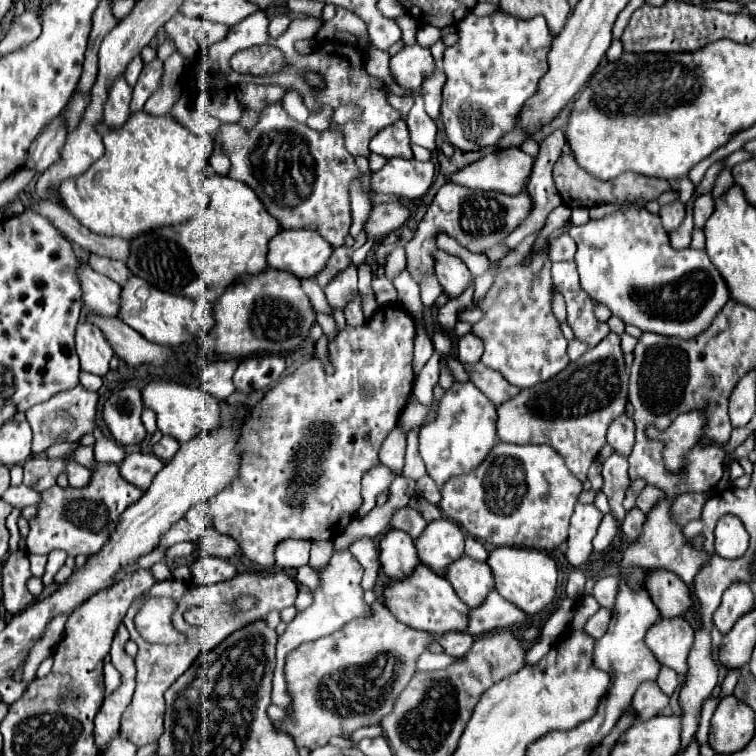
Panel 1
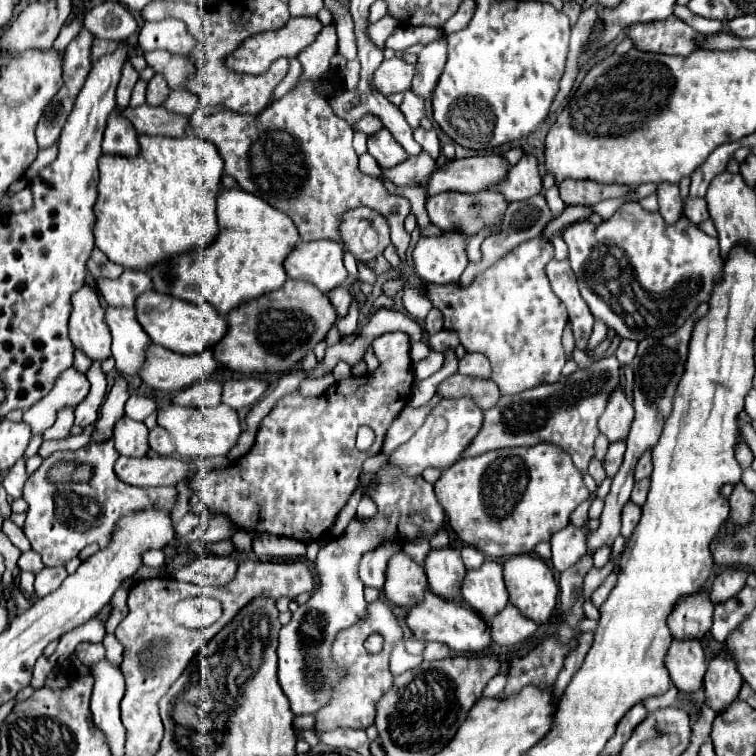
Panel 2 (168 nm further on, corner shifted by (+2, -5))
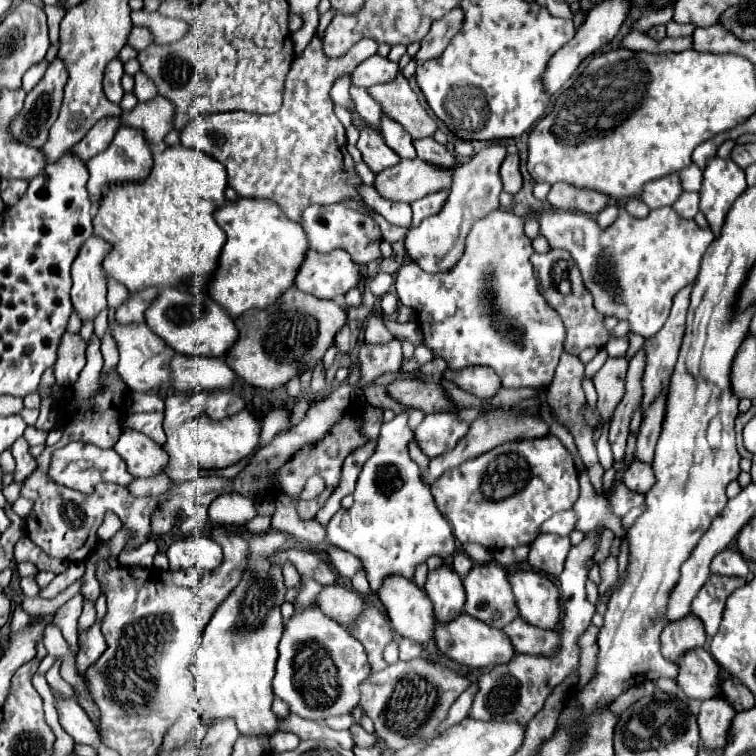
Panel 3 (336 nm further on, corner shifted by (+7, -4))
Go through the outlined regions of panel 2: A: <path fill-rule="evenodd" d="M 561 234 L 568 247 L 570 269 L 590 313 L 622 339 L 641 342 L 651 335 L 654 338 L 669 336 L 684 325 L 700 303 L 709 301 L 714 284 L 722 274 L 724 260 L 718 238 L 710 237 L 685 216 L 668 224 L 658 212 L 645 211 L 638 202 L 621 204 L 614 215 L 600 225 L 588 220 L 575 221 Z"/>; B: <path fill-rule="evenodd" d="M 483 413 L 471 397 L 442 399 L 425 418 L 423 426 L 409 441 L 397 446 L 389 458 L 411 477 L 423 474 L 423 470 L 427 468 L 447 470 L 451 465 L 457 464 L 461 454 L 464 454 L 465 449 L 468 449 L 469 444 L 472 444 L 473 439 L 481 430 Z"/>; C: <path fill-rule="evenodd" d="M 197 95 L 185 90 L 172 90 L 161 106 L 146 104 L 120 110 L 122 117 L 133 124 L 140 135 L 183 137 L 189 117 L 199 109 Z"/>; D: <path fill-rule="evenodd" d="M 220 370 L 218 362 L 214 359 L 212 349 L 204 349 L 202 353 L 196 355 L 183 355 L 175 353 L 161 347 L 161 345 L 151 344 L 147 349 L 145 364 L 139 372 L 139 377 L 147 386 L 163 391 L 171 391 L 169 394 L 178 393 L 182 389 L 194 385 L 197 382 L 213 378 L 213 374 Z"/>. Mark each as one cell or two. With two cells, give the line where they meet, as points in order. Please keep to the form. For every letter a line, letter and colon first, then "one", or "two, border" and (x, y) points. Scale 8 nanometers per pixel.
A: one
B: one
C: two, border (159, 106), (170, 112), (188, 117)
D: one

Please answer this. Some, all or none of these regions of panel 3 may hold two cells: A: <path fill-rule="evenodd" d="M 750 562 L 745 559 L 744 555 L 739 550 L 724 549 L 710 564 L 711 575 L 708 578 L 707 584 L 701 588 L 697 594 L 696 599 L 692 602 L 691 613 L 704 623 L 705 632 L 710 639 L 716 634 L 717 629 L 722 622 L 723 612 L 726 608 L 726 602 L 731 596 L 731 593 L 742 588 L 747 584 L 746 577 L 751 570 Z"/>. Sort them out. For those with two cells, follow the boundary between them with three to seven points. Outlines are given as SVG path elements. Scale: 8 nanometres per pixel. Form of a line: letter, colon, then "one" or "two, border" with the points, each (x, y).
A: two, border (711, 575), (717, 574), (744, 578)

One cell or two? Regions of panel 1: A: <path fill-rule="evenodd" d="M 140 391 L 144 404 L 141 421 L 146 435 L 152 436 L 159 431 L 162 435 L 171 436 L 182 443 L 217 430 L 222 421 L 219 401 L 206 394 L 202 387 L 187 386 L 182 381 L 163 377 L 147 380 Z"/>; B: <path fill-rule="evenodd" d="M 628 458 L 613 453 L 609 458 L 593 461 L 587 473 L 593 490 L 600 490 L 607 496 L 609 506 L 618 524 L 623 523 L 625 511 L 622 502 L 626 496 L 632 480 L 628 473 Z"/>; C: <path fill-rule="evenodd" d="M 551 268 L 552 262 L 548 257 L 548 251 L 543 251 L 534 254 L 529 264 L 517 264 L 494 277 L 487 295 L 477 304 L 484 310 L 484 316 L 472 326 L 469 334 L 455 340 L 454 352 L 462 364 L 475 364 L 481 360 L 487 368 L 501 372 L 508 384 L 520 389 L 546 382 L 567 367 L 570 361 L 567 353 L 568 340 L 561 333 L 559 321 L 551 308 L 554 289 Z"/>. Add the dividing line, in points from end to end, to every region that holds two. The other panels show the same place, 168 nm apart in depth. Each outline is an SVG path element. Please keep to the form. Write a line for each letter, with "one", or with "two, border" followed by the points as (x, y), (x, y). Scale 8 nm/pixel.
A: two, border (144, 407), (147, 407), (155, 414), (156, 430)
B: two, border (602, 461), (600, 469), (602, 477), (601, 488)
C: two, border (470, 332), (474, 333), (483, 343), (481, 359)

